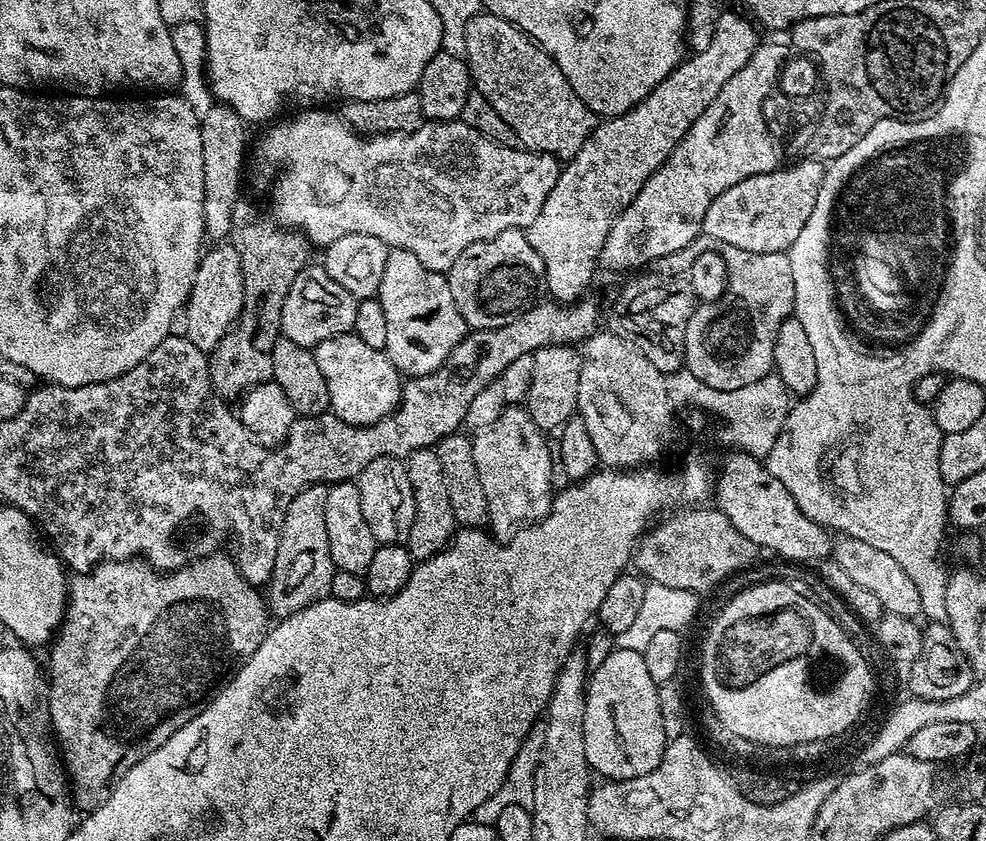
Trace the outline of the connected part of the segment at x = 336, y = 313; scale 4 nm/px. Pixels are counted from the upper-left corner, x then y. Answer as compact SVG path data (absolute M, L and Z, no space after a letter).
M306 266L294 278L294 286L290 286L290 294L286 294L286 302L282 302L282 322L280 331L290 342L298 342L298 346L315 349L317 344L326 342L326 338L346 336L352 332L357 299L350 290L338 286L330 274L326 274L323 266Z

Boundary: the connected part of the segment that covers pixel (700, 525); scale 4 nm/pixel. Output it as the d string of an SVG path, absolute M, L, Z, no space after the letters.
M696 506L686 508L655 523L641 539L633 553L633 565L635 569L653 584L667 586L677 590L688 590L697 594L704 594L728 576L744 569L758 555L756 544L752 543L717 507Z

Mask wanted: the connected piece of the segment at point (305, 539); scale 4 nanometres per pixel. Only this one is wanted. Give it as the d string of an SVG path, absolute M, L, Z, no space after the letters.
M310 484L300 491L294 502L290 502L290 510L286 510L286 522L282 522L282 534L278 538L278 558L274 558L272 578L266 585L268 610L273 617L283 618L298 614L298 610L306 610L306 606L317 604L332 591L334 569L330 558L330 538L326 538L327 493L328 488L325 485Z

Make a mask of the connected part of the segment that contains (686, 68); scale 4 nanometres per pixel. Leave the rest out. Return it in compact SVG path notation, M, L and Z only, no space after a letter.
M726 10L718 18L710 46L693 51L642 102L620 116L601 119L578 154L561 167L554 190L546 194L538 218L526 229L530 246L538 250L538 258L544 263L544 284L553 301L571 302L587 293L584 291L592 284L606 236L622 210L634 202L638 190L674 154L690 126L718 98L718 90L750 62L758 43L758 28L744 16Z

